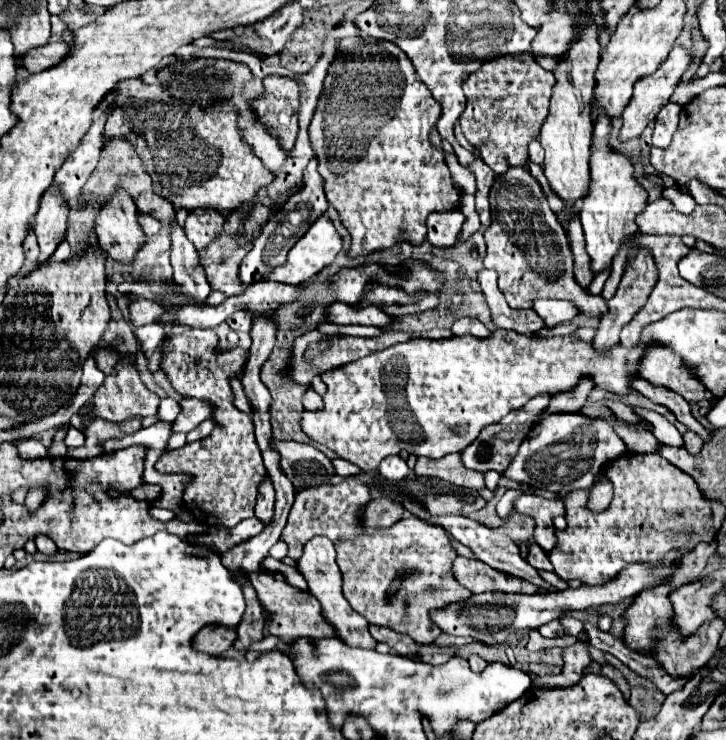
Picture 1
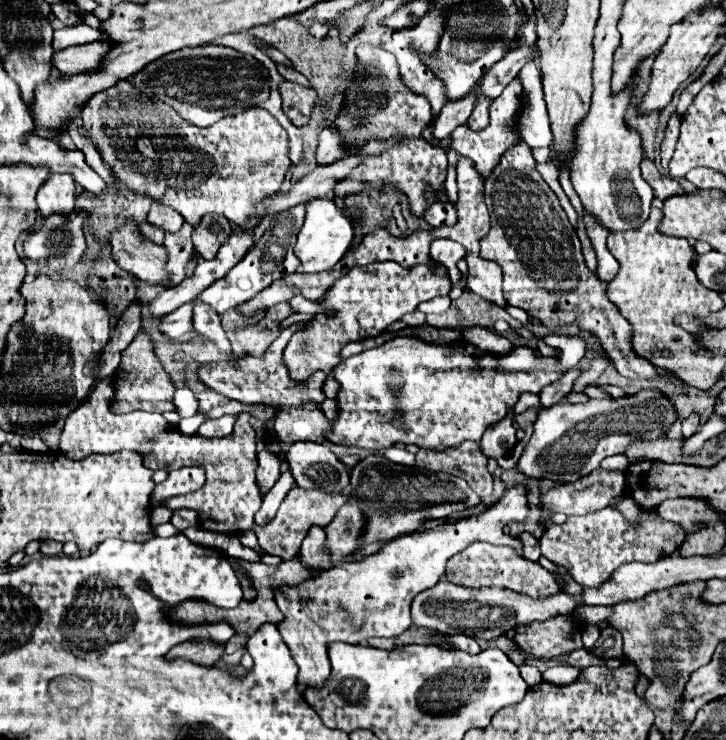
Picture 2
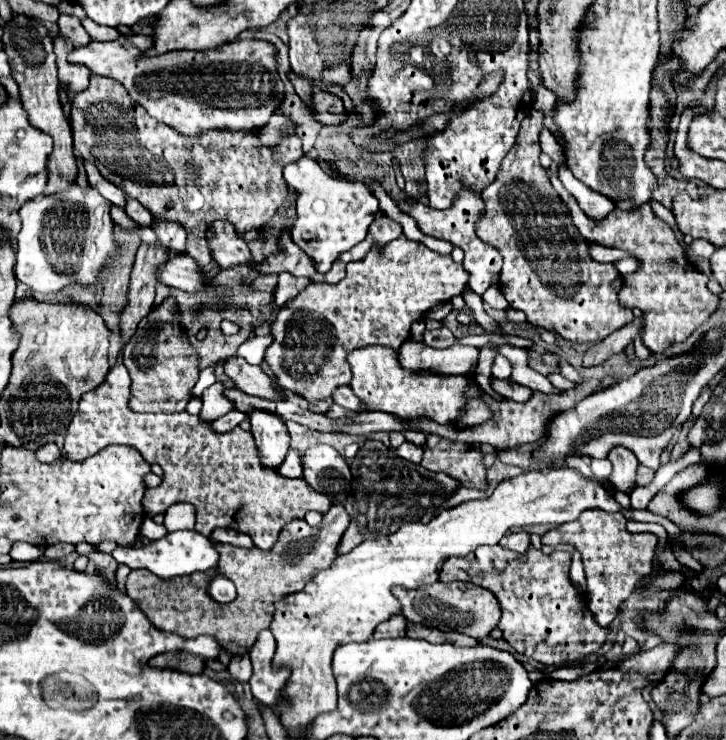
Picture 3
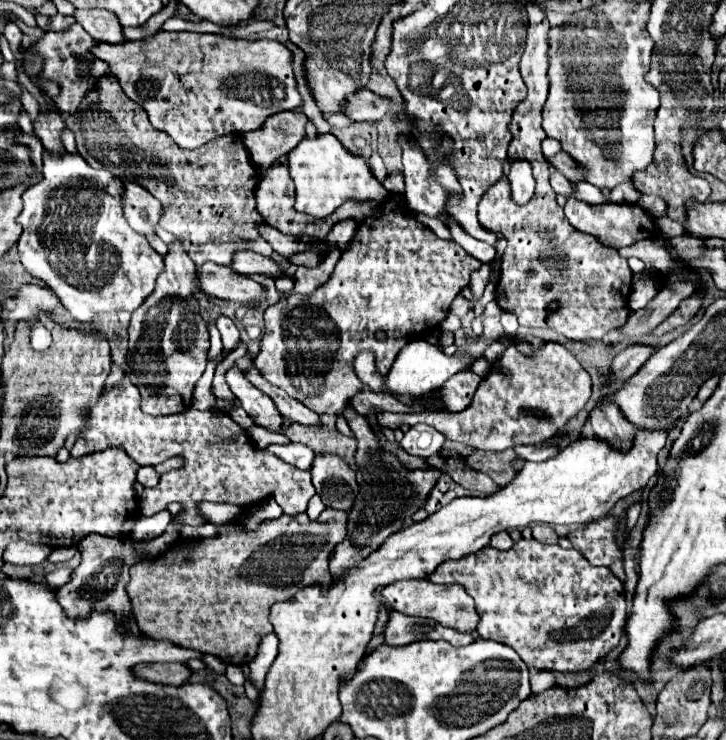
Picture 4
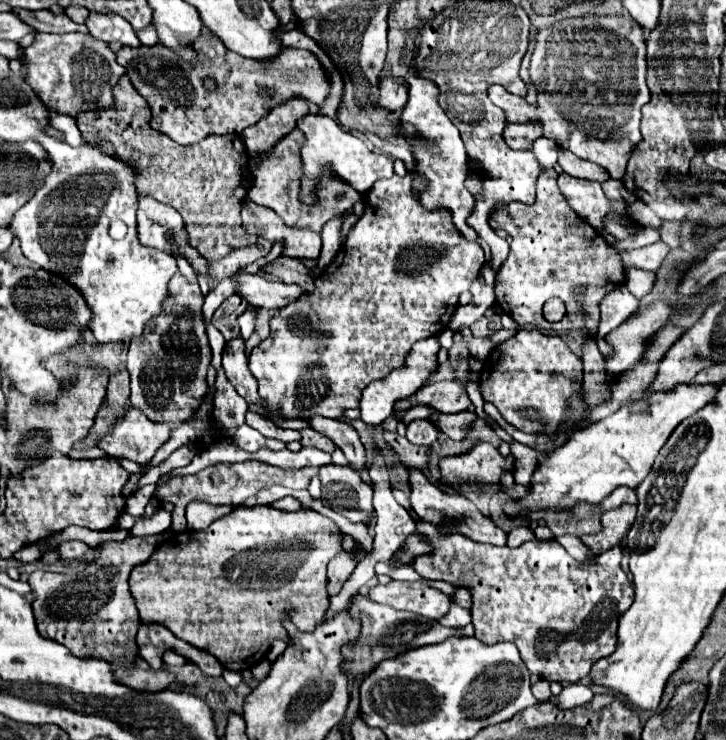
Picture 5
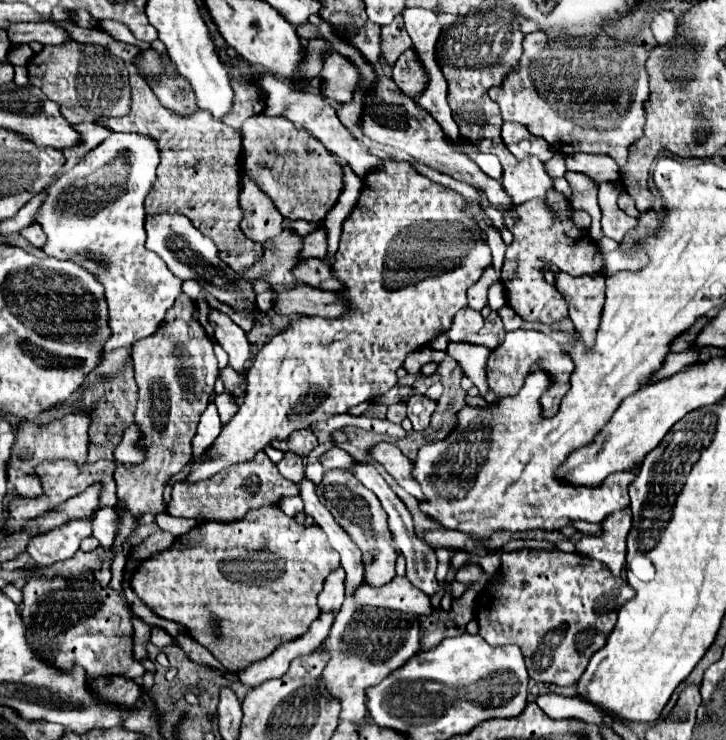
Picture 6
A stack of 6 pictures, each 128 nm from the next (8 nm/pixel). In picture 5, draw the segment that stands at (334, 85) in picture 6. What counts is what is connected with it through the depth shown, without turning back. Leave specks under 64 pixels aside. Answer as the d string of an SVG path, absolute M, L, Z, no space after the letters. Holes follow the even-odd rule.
M202 34L194 42L194 48L198 52L198 58L194 62L180 60L170 48L162 46L160 42L152 48L122 46L120 50L116 50L118 64L126 68L134 88L146 98L152 108L152 128L168 134L178 144L194 144L208 134L240 134L244 128L258 124L258 120L264 118L276 104L282 104L292 96L304 96L308 102L320 106L330 94L330 76L318 62L316 54L312 54L310 50L286 48L284 52L280 52L280 56L272 60L248 60L244 56L236 56L236 52L228 52L228 48L224 48L224 42L212 34ZM206 76L216 80L216 92L206 92L202 88L202 80Z

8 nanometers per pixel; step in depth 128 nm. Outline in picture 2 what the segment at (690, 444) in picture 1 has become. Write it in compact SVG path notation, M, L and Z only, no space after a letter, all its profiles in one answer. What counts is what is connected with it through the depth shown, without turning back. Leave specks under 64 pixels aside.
M692 413L682 422L682 434L685 439L693 436L697 432L699 422L700 416L697 413Z

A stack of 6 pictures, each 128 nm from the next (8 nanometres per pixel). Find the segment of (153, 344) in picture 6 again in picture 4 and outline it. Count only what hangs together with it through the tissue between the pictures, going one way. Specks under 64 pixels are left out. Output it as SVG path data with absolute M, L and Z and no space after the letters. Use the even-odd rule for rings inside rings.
M174 242L168 246L168 254L164 256L166 262L166 270L158 276L156 282L156 290L152 292L152 296L148 296L148 300L132 314L130 320L130 346L128 346L128 378L132 380L132 384L140 390L142 394L142 408L144 412L152 414L152 416L160 416L160 414L176 414L176 412L184 412L192 406L192 392L196 382L200 380L200 376L204 374L206 368L206 354L210 348L210 340L208 340L208 330L206 330L206 322L202 318L202 310L198 300L192 296L194 290L198 290L198 272L194 262L190 260L190 256L186 254L182 242ZM142 344L160 344L160 352L156 352L154 356L150 354L150 348L142 346Z

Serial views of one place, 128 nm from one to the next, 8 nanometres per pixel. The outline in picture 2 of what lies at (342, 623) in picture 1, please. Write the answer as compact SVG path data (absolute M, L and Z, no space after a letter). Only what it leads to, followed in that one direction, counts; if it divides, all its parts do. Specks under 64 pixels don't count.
M314 526L312 530L308 530L308 536L304 538L302 548L300 548L300 558L306 566L318 568L318 570L332 568L324 540L326 540L326 534L320 526Z

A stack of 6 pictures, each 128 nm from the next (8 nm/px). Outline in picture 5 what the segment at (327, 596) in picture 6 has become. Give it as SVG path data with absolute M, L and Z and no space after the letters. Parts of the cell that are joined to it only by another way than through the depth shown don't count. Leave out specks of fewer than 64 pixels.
M340 552L340 554L328 564L328 586L326 586L326 588L328 588L328 594L330 594L330 596L336 596L336 594L342 590L344 582L346 582L348 576L354 572L356 564L358 564L358 560L356 560L354 556L344 554L344 552Z

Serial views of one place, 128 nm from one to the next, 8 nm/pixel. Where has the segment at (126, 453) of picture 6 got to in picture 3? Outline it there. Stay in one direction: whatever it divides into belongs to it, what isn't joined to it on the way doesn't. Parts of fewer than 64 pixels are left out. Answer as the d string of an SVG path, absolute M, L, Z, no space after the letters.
M118 360L118 364L108 372L106 380L98 388L86 392L80 398L78 412L74 414L68 426L62 456L68 460L82 462L110 444L124 444L136 448L148 464L152 462L160 464L164 472L162 482L158 487L147 488L142 500L142 508L148 518L166 512L170 504L188 502L196 508L196 528L194 528L196 532L210 536L214 528L234 528L238 532L250 534L258 548L270 550L280 530L290 520L304 518L304 514L310 510L324 514L330 508L330 500L320 492L316 492L308 482L304 482L304 478L284 478L278 470L272 472L272 468L264 468L260 464L260 456L256 456L256 444L252 440L252 434L244 432L240 426L220 434L212 430L210 422L202 420L200 416L192 416L186 410L178 414L140 414L128 408L128 400L130 400L130 376L122 360Z

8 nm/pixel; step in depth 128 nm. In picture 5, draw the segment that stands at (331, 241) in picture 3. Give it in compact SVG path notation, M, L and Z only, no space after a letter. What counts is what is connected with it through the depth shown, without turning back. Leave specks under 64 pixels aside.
M308 114L308 116L304 116L304 120L300 120L298 128L306 134L306 144L302 145L304 178L302 178L302 196L300 196L306 204L314 204L316 202L316 196L314 196L312 190L316 186L316 178L318 178L322 166L330 168L338 178L346 180L360 194L368 192L368 188L372 188L372 184L376 180L388 178L388 176L394 174L392 160L388 156L374 154L372 150L368 150L368 146L358 136L342 130L338 126L338 122L332 120L330 116L324 116L324 114Z

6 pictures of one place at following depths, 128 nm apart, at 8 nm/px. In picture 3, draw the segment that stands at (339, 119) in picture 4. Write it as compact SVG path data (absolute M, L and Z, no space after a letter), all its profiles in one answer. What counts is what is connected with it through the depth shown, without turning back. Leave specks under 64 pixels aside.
M293 72L290 73L290 81L292 82L297 94L307 106L312 106L311 99L312 85L308 80L300 76L296 76Z

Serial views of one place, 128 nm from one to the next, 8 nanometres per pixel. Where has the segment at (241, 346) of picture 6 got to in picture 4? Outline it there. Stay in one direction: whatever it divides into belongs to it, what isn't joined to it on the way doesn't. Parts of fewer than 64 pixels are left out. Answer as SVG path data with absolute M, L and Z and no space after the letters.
M234 364L226 372L226 382L228 382L232 394L240 400L240 406L254 418L254 422L258 426L264 426L272 432L280 430L282 416L280 416L278 408L274 406L274 400L270 396L266 396L264 392L260 392L256 386L252 386L246 372L240 370L238 364Z

